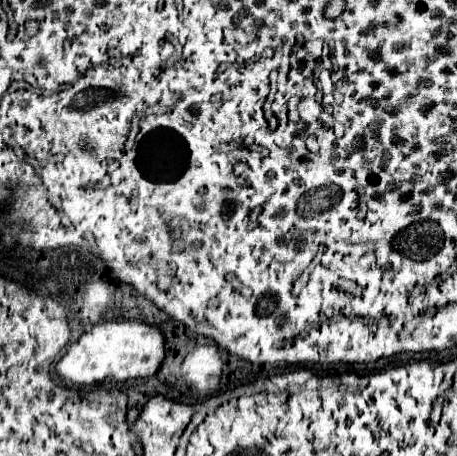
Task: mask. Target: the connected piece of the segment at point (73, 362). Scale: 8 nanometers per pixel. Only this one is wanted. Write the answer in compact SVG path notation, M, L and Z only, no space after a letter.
M107 321L95 325L73 343L57 363L59 377L69 385L91 385L103 379L127 381L135 377L151 377L159 371L165 359L165 335L159 327L139 321Z

